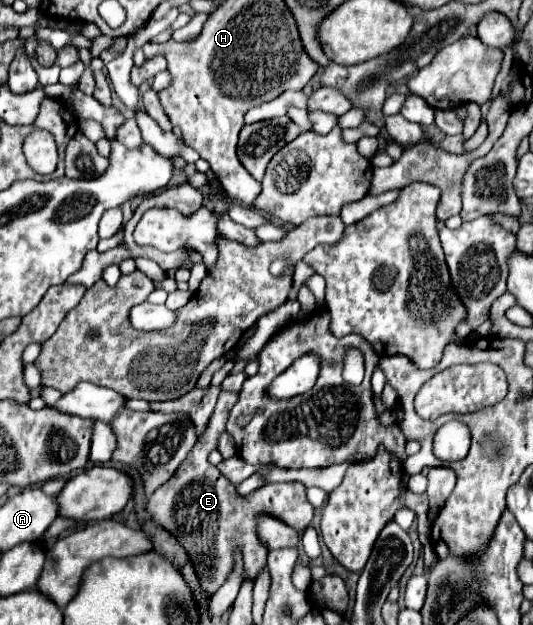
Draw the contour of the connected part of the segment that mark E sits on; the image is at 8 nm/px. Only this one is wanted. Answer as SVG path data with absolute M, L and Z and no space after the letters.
M221 392L217 398L217 406L207 422L207 428L199 436L197 444L193 446L191 454L183 460L183 464L175 470L175 474L161 484L155 494L149 498L149 512L153 514L155 522L161 524L165 530L175 534L179 542L187 548L195 570L201 580L203 592L217 592L217 588L225 582L231 566L233 566L233 548L243 550L245 560L245 576L255 578L255 574L267 562L267 550L257 542L255 536L255 516L257 514L275 514L283 522L296 522L296 530L303 533L313 520L313 506L307 500L305 486L301 482L281 482L281 484L267 484L259 490L251 492L249 496L239 496L235 486L223 478L213 466L207 456L211 450L217 448L219 436L227 428L229 410L237 402L237 392Z

